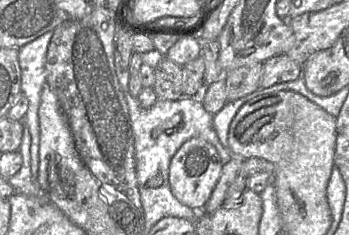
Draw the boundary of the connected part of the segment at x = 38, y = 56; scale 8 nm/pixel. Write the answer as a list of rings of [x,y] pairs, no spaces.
[[[48,31],[37,39],[23,45],[18,50],[21,69],[21,93],[28,99],[28,109],[24,116],[31,136],[30,164],[32,183],[38,183],[40,129],[38,109],[41,91],[46,84],[46,54],[53,31]]]

